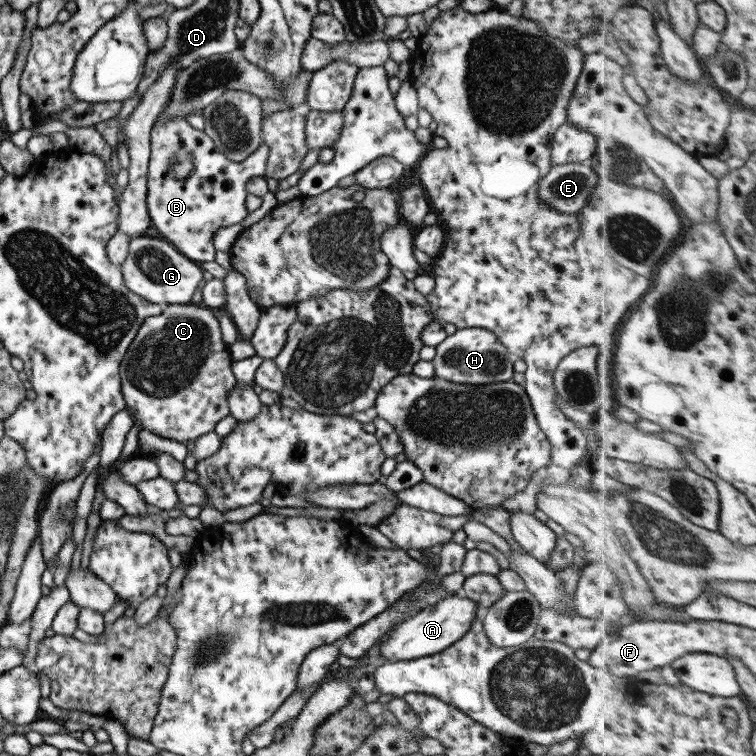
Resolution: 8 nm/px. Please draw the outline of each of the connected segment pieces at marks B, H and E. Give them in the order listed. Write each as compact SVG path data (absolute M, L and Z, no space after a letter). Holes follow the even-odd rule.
M174 118L164 124L156 122L151 130L151 155L147 172L147 207L155 230L166 241L175 246L183 256L190 261L205 266L215 261L212 237L218 228L241 223L248 215L246 209L246 196L248 196L246 183L254 177L264 177L267 158L269 155L268 145L262 141L252 154L242 162L232 162L214 141L203 131L188 124L186 118ZM190 157L194 163L194 172L184 182L178 180L171 172L169 166L176 161Z
M461 328L454 334L448 335L438 346L432 362L437 377L460 384L492 384L512 380L514 370L512 364L516 359L506 346L504 346L495 332L485 328Z
M588 163L554 164L540 180L538 196L562 214L578 214L599 181Z

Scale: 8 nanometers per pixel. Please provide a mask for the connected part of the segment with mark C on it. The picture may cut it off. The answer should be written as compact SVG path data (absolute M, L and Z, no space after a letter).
M171 304L158 316L149 316L138 329L135 339L120 363L121 391L125 405L142 428L161 436L190 444L199 436L215 430L216 423L229 415L227 392L237 380L230 368L233 359L222 341L220 323L211 309L201 305Z

